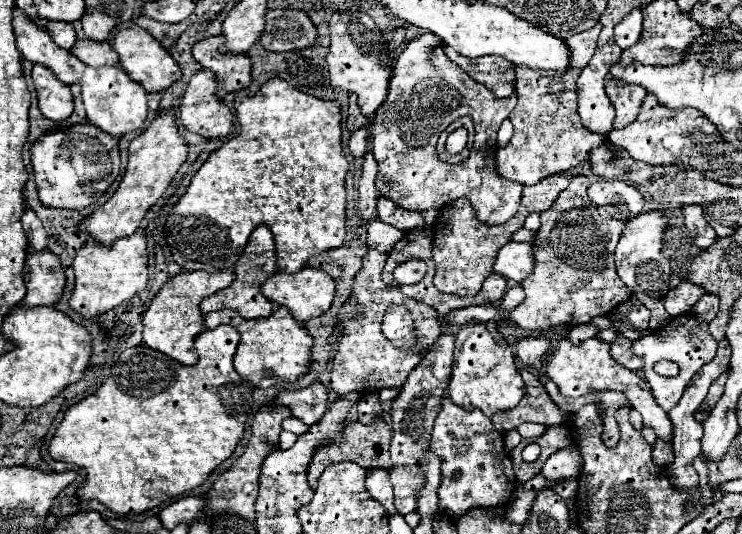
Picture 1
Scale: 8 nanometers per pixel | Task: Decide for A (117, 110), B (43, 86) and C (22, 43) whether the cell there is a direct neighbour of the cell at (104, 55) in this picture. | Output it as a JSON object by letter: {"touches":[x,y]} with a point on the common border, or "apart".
{"A":{"touches":[102,65]},"B":"apart","C":{"touches":[77,57]}}

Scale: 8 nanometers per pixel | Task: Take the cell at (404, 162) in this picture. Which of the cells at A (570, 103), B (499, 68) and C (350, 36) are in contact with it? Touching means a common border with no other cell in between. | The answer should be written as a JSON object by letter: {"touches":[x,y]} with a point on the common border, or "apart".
{"A":{"touches":[515,105]},"B":{"touches":[472,77]},"C":{"touches":[387,94]}}

